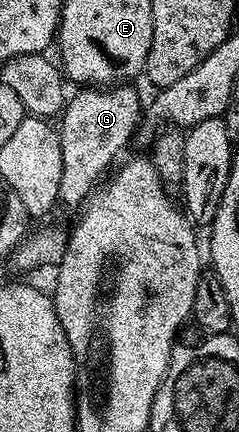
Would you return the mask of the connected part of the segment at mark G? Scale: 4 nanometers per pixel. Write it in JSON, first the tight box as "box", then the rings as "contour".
{"box":[58,83,140,206],"contour":[[[117,83],[111,87],[80,87],[73,97],[71,94],[67,98],[58,121],[64,164],[60,184],[60,201],[63,204],[79,206],[93,190],[92,183],[104,168],[127,147],[140,121],[140,97],[132,87],[128,83]]]}

